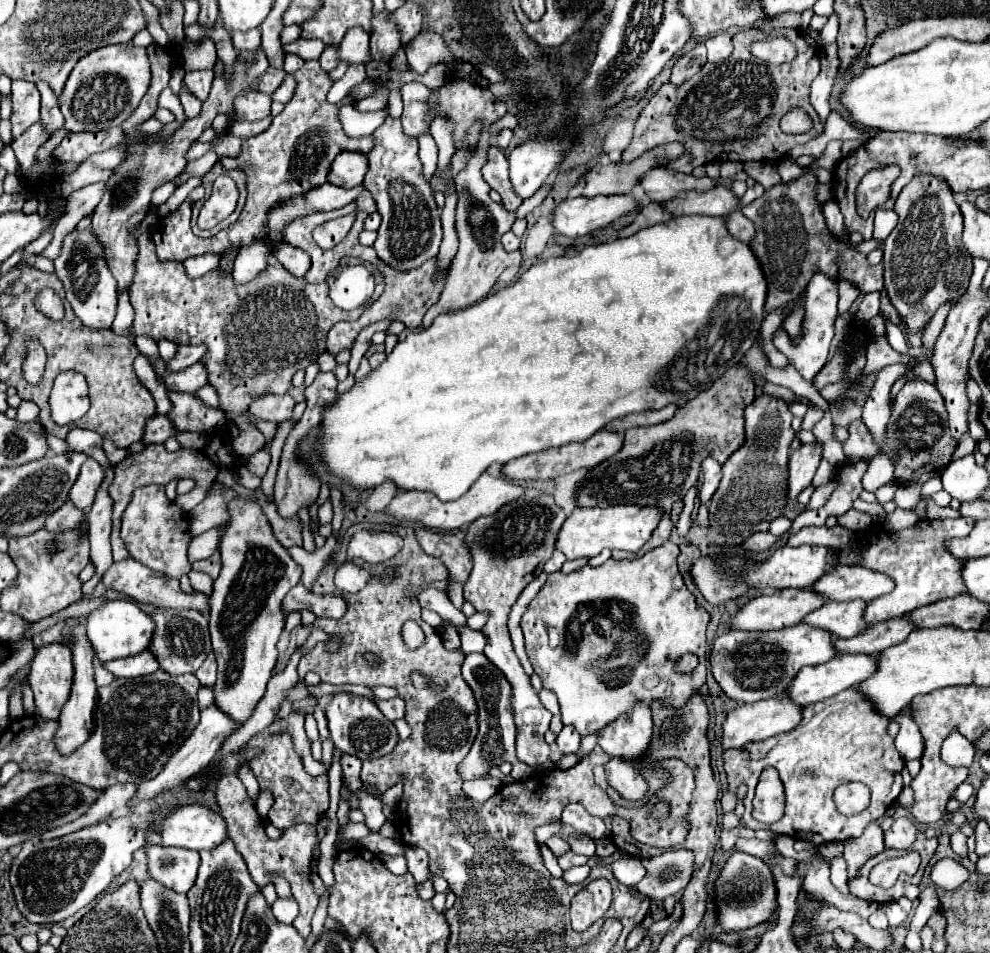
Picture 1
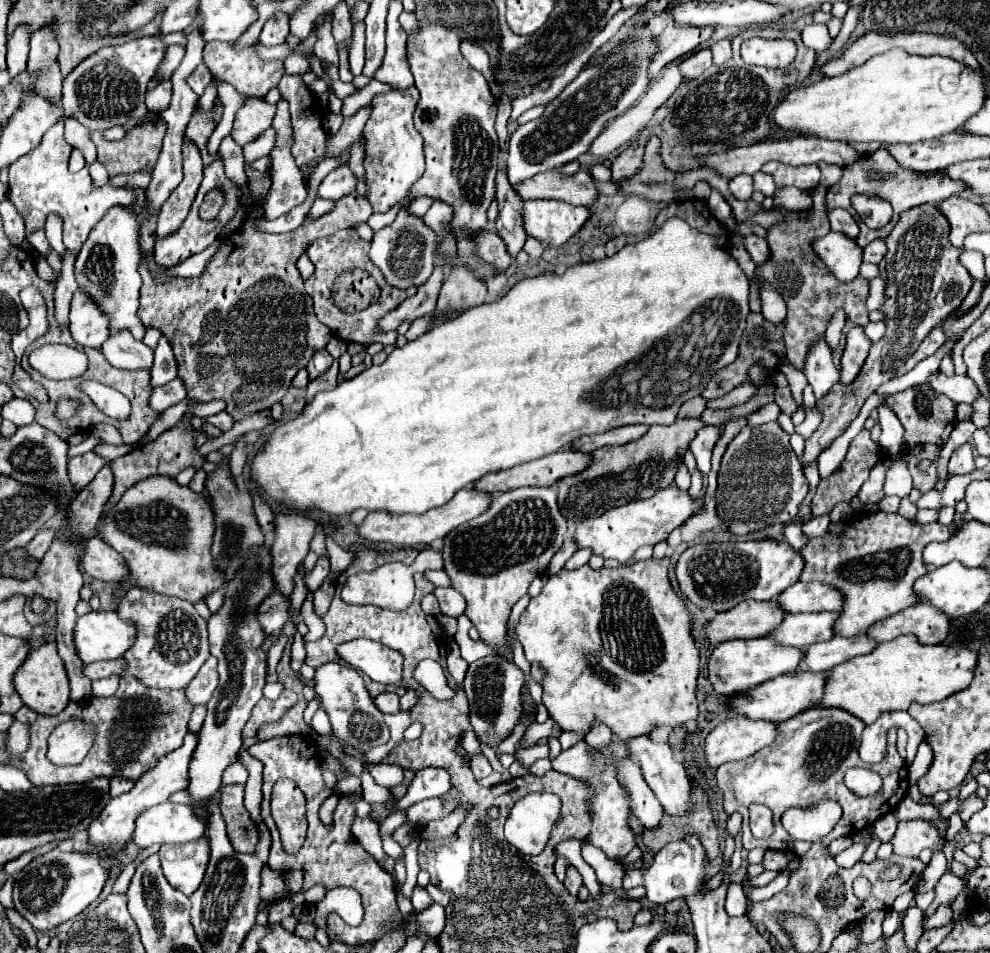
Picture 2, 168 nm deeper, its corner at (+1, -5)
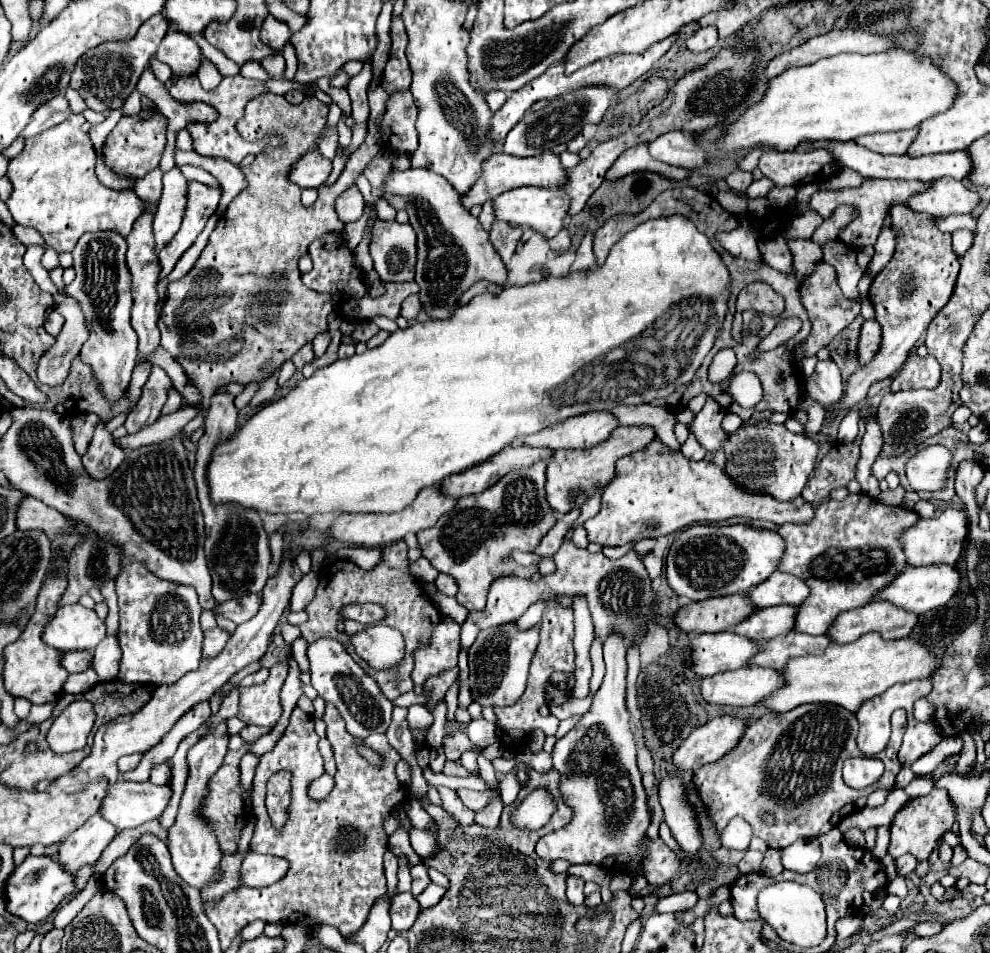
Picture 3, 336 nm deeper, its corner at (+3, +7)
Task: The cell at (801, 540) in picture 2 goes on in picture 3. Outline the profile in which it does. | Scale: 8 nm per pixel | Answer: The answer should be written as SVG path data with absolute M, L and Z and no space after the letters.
M659 438L649 442L647 448L617 460L615 470L615 482L609 482L603 490L599 514L585 522L589 542L601 546L659 538L697 522L721 522L733 516L769 520L779 526L787 522L805 524L815 516L815 508L801 496L791 502L779 502L765 492L749 492L715 462L689 460L681 450L669 450Z

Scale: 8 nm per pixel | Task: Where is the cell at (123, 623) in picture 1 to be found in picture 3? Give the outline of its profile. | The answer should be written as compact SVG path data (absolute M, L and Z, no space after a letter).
M81 604L59 606L43 630L43 642L59 652L93 650L105 638L105 620Z

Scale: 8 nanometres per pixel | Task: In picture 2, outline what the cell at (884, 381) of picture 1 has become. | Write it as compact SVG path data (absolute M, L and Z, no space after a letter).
M897 458L887 470L885 478L885 494L895 494L895 496L909 496L913 484L911 484L911 474L907 468L907 460Z

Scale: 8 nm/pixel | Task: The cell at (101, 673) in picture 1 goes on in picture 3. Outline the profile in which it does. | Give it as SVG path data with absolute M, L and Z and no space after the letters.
M111 632L107 634L95 648L95 660L93 668L101 676L101 680L113 680L119 670L119 656L121 648L117 642L117 636Z

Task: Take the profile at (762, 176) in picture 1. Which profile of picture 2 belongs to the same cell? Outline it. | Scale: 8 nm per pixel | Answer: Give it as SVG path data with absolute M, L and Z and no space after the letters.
M777 188L773 200L777 206L783 206L787 210L809 208L809 194L799 188Z

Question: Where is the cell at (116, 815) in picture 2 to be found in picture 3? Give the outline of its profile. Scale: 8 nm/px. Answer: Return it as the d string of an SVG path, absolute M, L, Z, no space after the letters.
M99 812L91 816L79 830L67 836L57 852L57 862L69 872L75 874L87 864L95 864L105 850L105 846L115 838L117 830L111 824L103 822Z

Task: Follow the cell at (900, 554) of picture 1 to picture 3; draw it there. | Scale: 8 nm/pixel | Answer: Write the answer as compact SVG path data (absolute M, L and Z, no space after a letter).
M851 494L841 502L825 500L815 510L815 520L811 520L811 524L783 524L777 532L785 542L785 552L777 564L777 570L793 574L809 586L809 596L799 604L793 632L825 634L831 620L835 620L839 612L869 604L871 596L875 596L883 584L893 580L897 572L907 566L903 564L903 552L899 552L899 530L909 528L915 520L917 514L911 510L901 506L885 506L867 494Z

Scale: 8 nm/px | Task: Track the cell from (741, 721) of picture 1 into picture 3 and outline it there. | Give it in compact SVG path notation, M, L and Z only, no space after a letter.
M731 716L709 720L707 724L695 728L673 752L673 766L677 770L695 770L707 762L719 760L723 754L727 754L727 750L735 748L743 728L745 722Z

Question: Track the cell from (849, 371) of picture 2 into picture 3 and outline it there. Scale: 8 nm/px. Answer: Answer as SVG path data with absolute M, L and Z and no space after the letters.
M865 320L859 338L859 362L869 364L881 348L881 326L875 320Z

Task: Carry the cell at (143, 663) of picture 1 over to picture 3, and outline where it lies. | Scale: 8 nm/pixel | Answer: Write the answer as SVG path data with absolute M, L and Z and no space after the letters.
M65 652L61 654L61 666L67 672L83 672L89 668L91 662L91 652Z

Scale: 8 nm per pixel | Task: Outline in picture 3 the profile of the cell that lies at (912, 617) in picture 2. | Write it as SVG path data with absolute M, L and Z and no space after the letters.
M871 602L861 608L841 612L829 626L827 636L837 644L853 642L867 632L879 632L883 640L899 640L909 636L915 618L917 616L911 612L891 608L889 604Z

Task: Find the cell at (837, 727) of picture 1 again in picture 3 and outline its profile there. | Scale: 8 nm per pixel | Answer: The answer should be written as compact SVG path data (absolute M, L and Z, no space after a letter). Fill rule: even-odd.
M803 704L785 714L765 714L745 728L739 744L723 758L695 770L693 784L719 834L731 818L741 816L769 848L787 848L799 838L817 838L829 832L843 818L861 810L871 792L893 788L895 776L901 770L897 752L907 726L905 712L897 710L891 724L891 740L877 756L885 764L885 772L863 790L853 790L841 780L845 758L857 756L859 750L855 746L855 714L837 704ZM763 812L769 812L775 824L765 824Z

